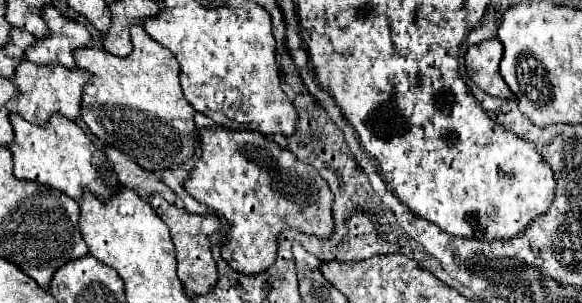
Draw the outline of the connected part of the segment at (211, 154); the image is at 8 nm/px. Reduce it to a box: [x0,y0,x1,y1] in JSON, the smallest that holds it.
[185,127,333,275]

